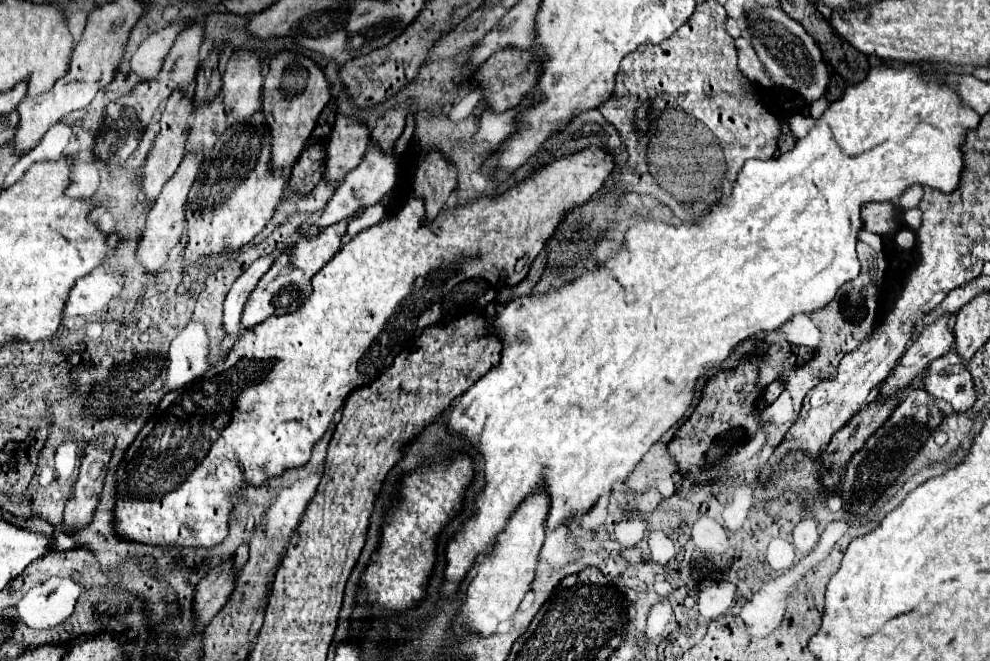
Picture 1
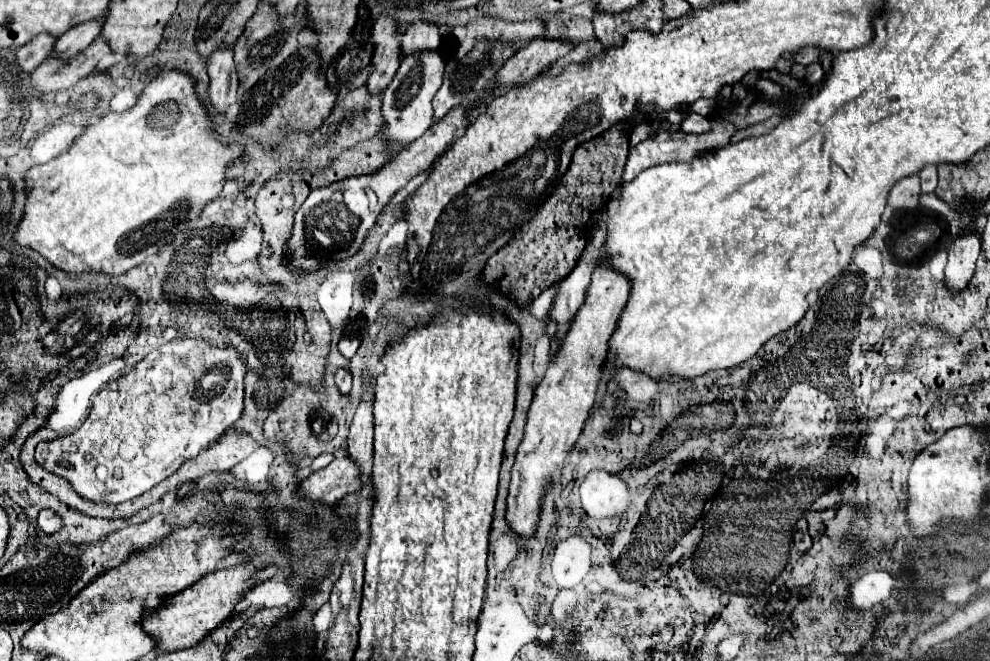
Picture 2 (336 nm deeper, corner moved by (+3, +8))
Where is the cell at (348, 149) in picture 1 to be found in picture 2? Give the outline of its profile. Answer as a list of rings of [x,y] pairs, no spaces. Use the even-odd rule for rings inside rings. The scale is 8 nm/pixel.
[[[379,17],[371,31],[373,43],[373,57],[371,57],[371,73],[365,81],[365,87],[371,95],[381,95],[393,75],[401,65],[401,49],[399,49],[399,35],[395,33],[395,21],[391,17]]]

